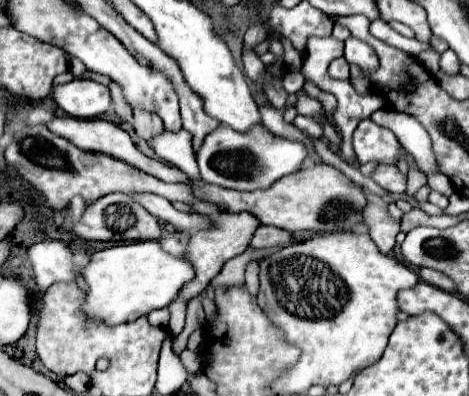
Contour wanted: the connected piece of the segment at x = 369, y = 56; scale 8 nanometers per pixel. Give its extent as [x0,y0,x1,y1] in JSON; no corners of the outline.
[344,37,378,73]

